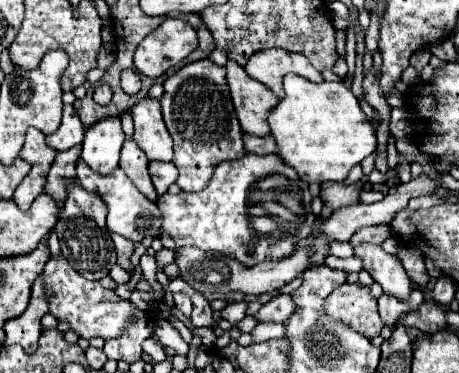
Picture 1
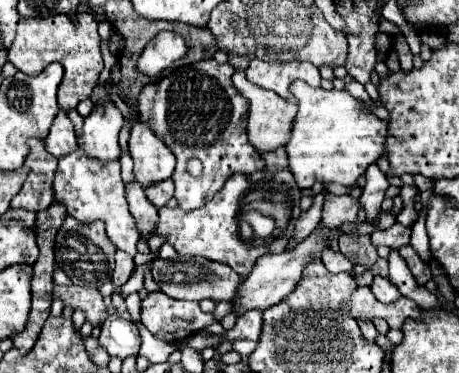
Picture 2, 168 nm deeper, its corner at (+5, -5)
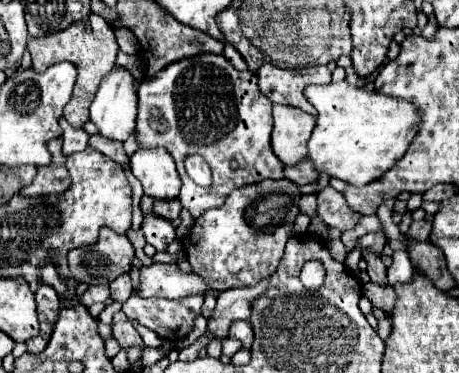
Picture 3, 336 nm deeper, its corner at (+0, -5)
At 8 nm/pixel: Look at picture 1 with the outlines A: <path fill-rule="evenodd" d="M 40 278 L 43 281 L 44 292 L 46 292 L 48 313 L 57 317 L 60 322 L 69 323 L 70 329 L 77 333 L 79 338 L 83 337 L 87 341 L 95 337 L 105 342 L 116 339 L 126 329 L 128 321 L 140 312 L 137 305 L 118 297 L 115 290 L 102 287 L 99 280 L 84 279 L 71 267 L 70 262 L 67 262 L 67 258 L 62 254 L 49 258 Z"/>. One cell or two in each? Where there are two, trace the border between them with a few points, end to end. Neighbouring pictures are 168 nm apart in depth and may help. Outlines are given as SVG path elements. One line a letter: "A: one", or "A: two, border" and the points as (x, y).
A: one

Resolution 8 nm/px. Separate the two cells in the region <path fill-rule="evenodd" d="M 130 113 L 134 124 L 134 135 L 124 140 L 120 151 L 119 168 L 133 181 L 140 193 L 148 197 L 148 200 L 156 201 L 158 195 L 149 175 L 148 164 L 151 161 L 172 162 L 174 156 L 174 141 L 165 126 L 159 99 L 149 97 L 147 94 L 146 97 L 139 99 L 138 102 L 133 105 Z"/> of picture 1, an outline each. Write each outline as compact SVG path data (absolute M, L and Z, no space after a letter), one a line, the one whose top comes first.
M147 94L133 105L130 113L134 124L133 138L149 162L172 162L174 141L165 126L160 100Z
M133 136L125 138L120 151L119 168L133 181L140 193L148 197L148 200L156 201L158 195L149 175L149 158L140 149Z

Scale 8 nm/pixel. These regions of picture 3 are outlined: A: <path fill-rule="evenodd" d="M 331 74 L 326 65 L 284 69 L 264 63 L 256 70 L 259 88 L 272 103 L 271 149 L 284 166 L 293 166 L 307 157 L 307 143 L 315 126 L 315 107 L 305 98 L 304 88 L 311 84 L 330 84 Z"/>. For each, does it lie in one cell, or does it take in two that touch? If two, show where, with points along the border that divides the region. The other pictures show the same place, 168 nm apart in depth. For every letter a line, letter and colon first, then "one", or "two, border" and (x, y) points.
A: two, border (272, 103), (278, 102), (296, 106), (313, 115)

